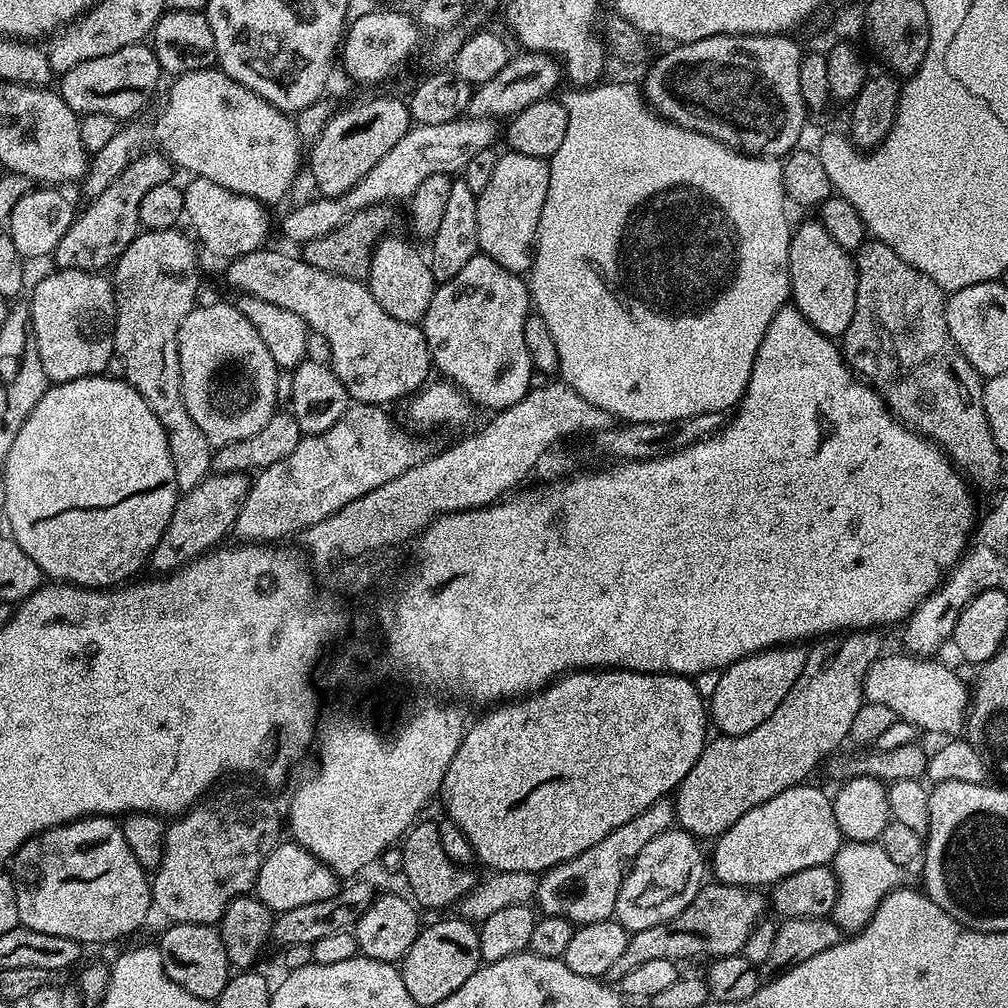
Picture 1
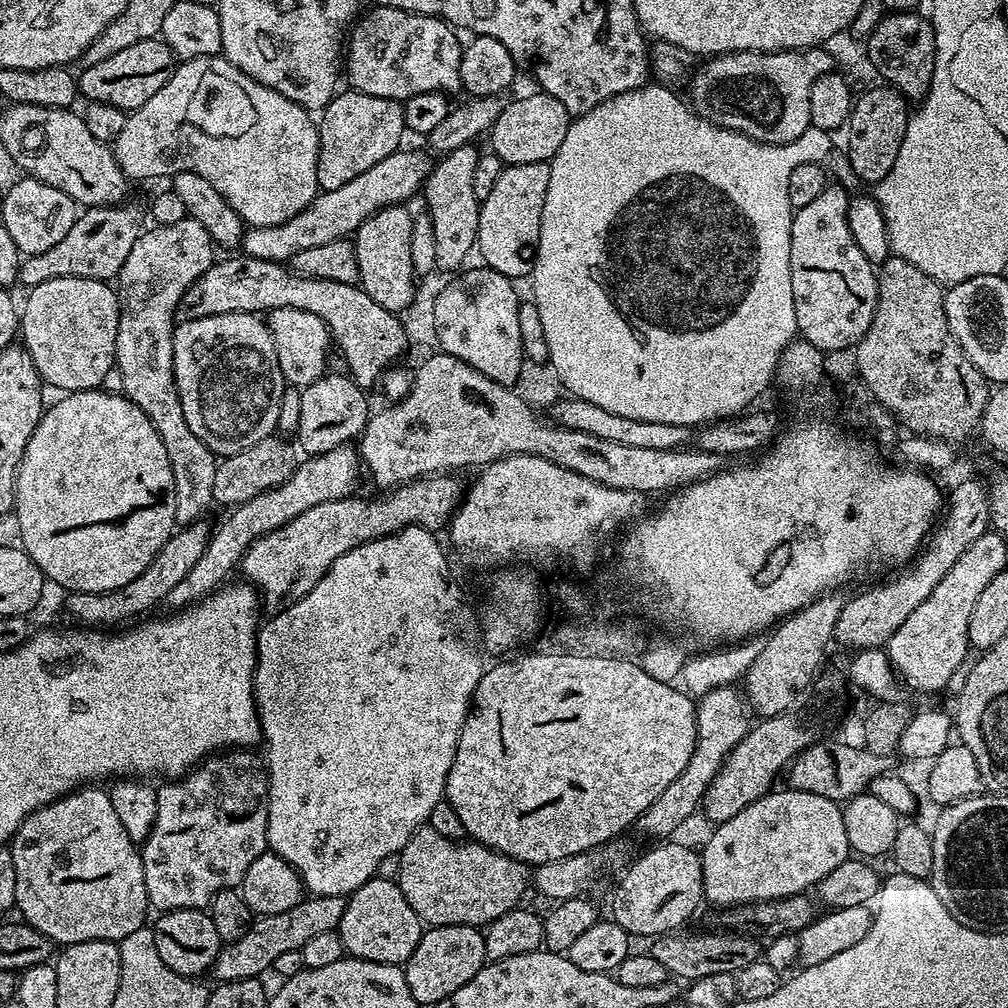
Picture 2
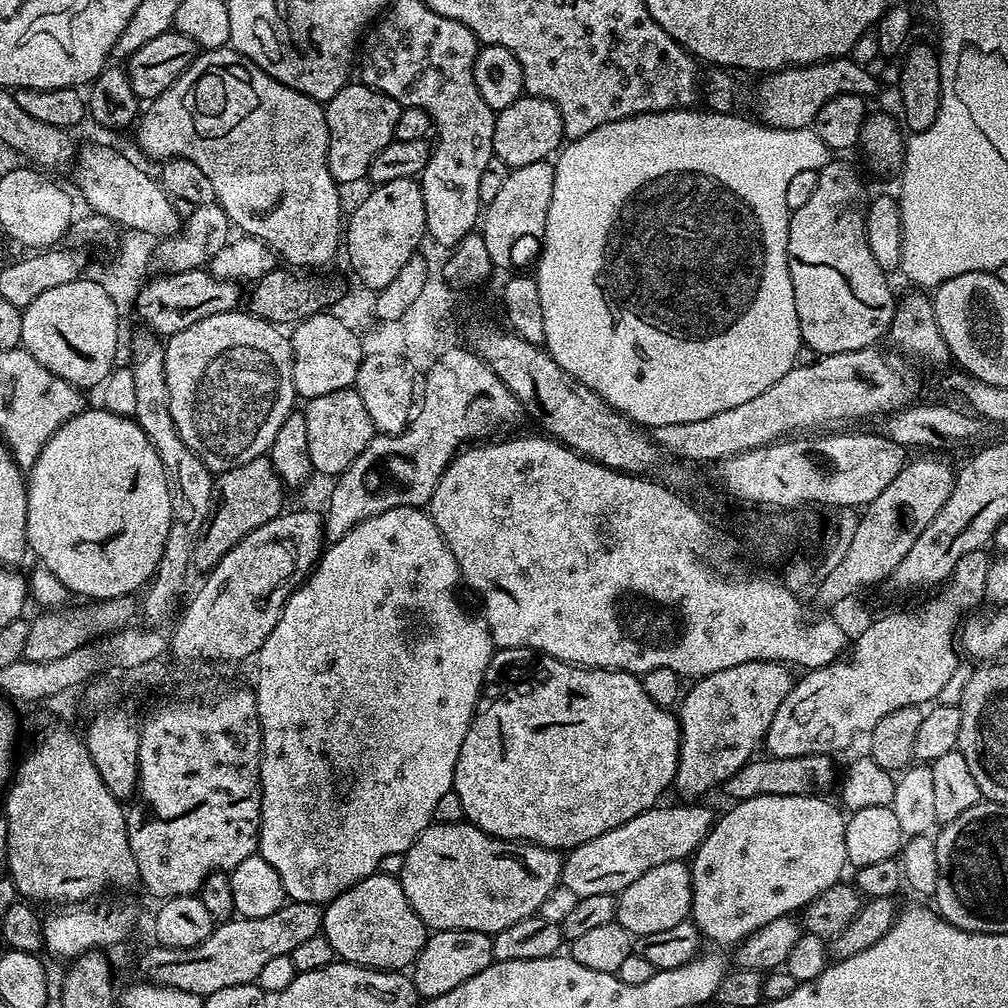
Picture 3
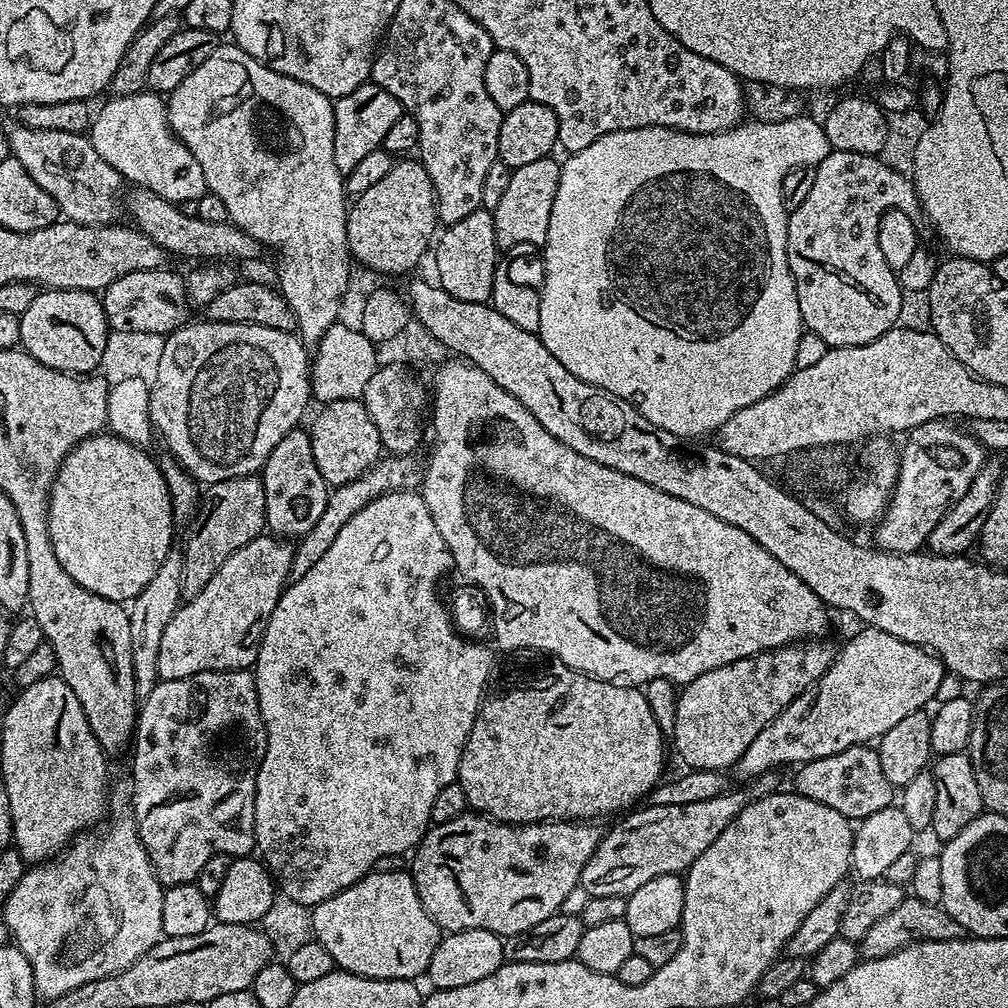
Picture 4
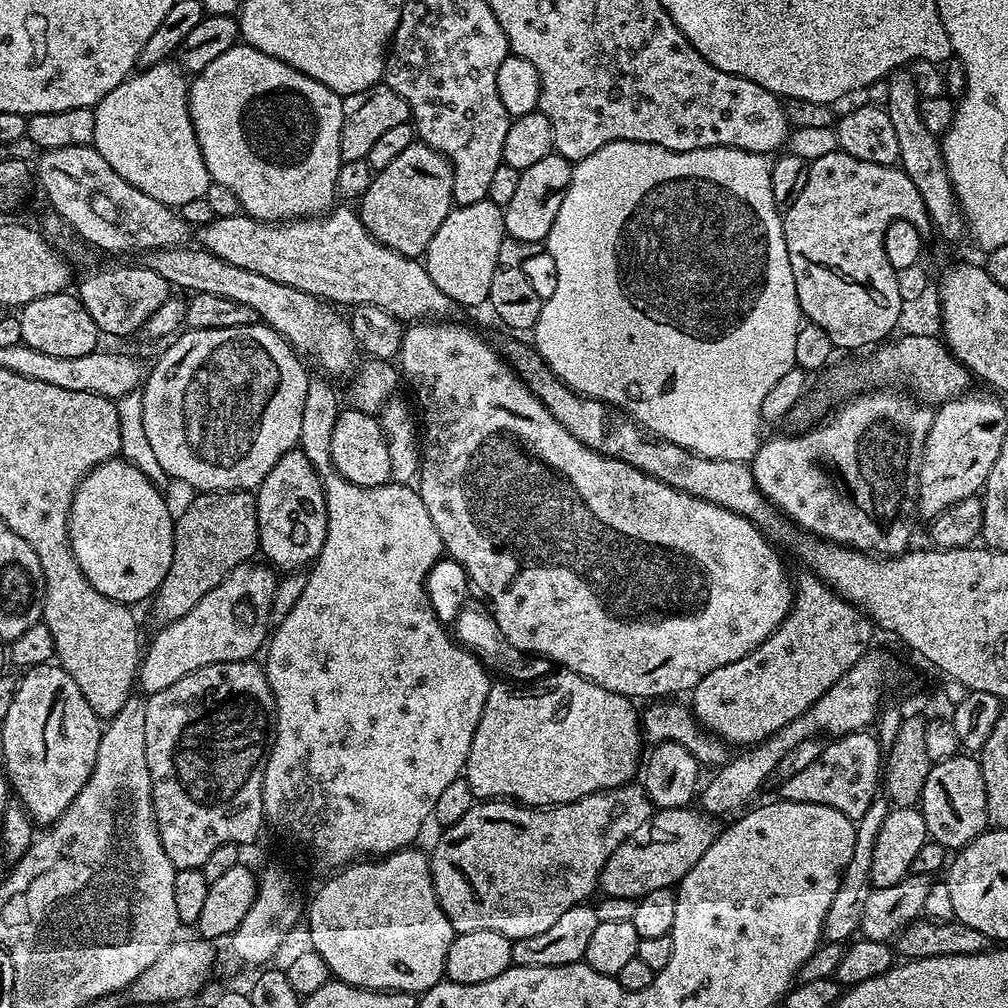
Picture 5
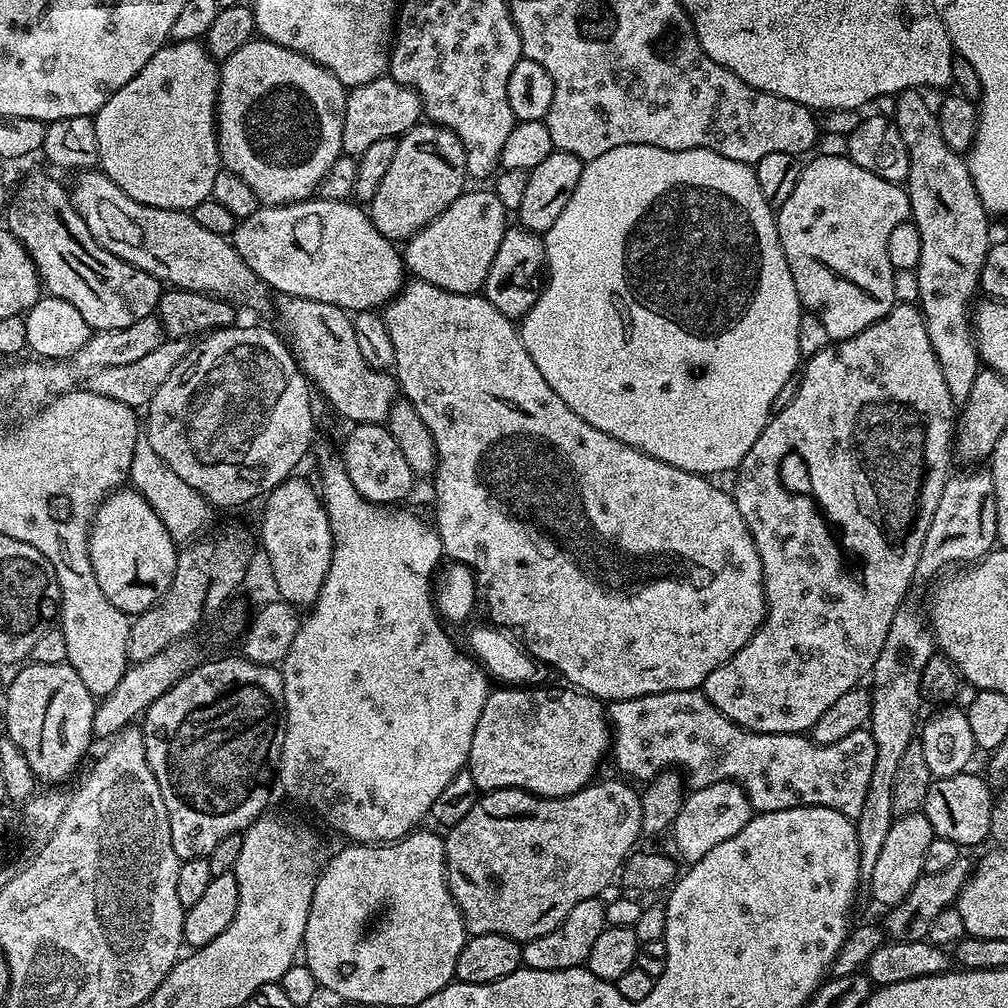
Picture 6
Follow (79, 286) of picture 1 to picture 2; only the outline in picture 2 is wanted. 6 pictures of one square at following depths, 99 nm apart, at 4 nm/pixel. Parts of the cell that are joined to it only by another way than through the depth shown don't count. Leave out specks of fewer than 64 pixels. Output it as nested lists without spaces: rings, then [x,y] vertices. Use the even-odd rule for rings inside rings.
[[[90,277],[50,278],[50,282],[42,282],[27,289],[26,295],[28,297],[24,304],[22,300],[22,311],[19,313],[18,332],[24,349],[30,354],[30,358],[34,358],[34,366],[41,381],[49,389],[61,388],[59,391],[64,394],[100,388],[106,374],[116,363],[116,339],[120,321],[117,289],[111,283]]]

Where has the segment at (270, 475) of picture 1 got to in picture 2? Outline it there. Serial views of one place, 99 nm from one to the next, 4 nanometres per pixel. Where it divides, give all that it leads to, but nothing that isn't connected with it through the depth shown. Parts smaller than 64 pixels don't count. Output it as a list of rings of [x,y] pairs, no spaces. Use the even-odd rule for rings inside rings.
[[[343,444],[334,450],[326,450],[326,454],[301,459],[286,483],[250,498],[250,502],[235,505],[229,511],[232,513],[228,520],[222,521],[217,528],[215,525],[202,558],[198,558],[198,563],[191,568],[190,574],[186,574],[186,578],[182,578],[182,582],[178,582],[178,586],[174,586],[170,594],[166,594],[164,604],[170,606],[169,609],[179,610],[211,595],[231,577],[228,575],[232,568],[234,572],[253,542],[298,518],[298,514],[310,510],[310,506],[318,506],[318,502],[334,502],[353,495],[357,491],[356,483],[360,480],[360,472],[362,476],[362,461],[359,451],[352,444]]]

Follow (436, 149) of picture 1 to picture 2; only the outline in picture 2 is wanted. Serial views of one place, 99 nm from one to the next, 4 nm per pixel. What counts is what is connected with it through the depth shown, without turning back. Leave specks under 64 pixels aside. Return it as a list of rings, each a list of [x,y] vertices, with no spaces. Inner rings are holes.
[[[397,150],[382,162],[370,166],[366,174],[358,174],[358,178],[350,178],[346,186],[338,186],[338,190],[317,192],[315,198],[294,218],[269,228],[249,227],[242,236],[243,255],[253,256],[259,260],[278,260],[291,262],[294,254],[301,250],[310,250],[314,246],[326,246],[326,242],[343,240],[351,237],[378,210],[389,208],[392,204],[403,205],[412,195],[423,189],[428,173],[434,164],[427,151],[404,152]]]

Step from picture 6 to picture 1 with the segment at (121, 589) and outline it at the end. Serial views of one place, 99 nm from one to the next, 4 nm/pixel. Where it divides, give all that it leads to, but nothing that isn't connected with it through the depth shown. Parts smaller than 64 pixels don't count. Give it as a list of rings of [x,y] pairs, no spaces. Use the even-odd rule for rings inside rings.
[[[101,374],[98,376],[87,376],[70,382],[52,384],[34,406],[30,418],[18,430],[18,438],[14,438],[14,446],[10,446],[10,454],[2,461],[4,468],[4,516],[8,519],[7,531],[30,558],[40,567],[45,577],[56,582],[74,584],[78,588],[115,588],[131,581],[137,575],[143,564],[147,565],[152,558],[154,546],[158,546],[158,538],[166,530],[170,522],[170,514],[174,514],[174,506],[178,499],[178,489],[174,478],[174,462],[170,458],[170,446],[166,438],[166,430],[162,430],[162,422],[150,410],[146,398],[134,390],[125,379],[114,378]]]

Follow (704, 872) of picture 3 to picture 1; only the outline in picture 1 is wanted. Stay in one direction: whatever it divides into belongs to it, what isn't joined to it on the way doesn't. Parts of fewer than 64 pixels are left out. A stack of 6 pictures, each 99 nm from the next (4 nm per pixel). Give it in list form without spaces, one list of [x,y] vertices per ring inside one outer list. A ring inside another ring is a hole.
[[[811,783],[796,785],[790,790],[782,790],[770,802],[762,802],[762,806],[754,806],[730,830],[726,830],[715,841],[716,849],[710,852],[710,868],[716,871],[715,879],[722,884],[738,884],[753,890],[759,889],[760,884],[771,886],[790,874],[798,874],[798,870],[810,870],[810,866],[831,865],[832,859],[840,849],[842,837],[840,827],[834,818],[832,796],[820,788],[811,788]]]

